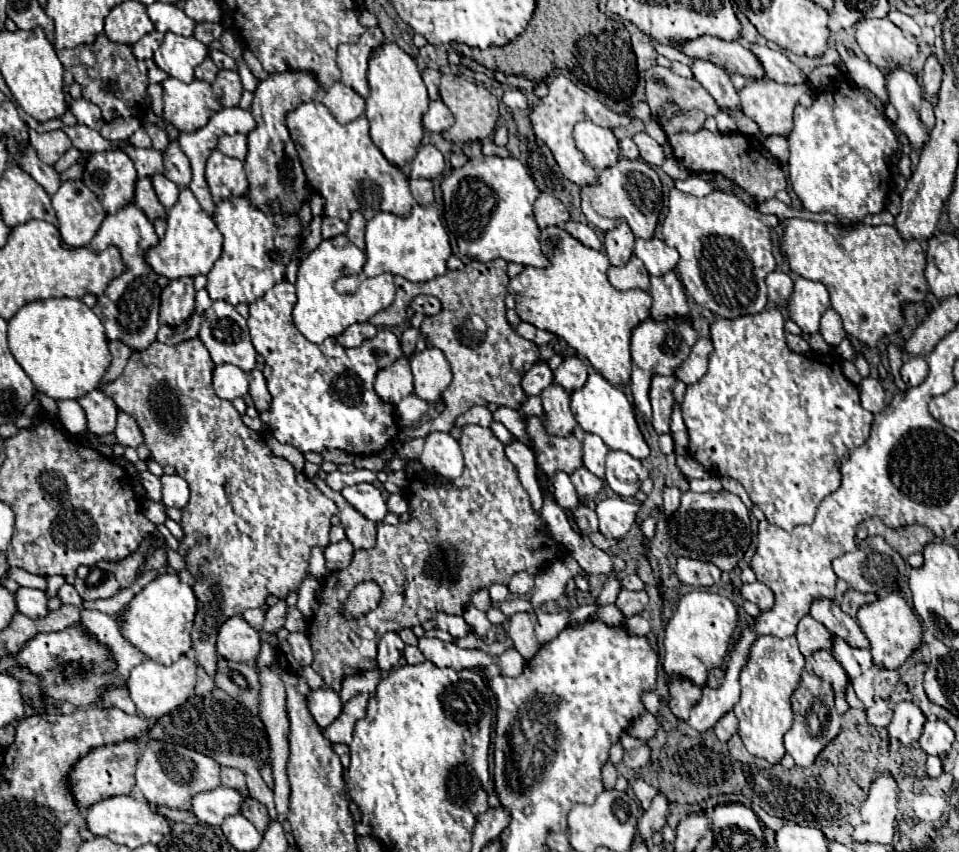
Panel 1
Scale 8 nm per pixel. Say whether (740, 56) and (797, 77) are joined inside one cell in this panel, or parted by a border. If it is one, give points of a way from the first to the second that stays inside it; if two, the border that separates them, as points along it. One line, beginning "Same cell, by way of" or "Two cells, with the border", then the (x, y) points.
Two cells, with the border (750, 47), (752, 53), (755, 53), (756, 57), (758, 57), (758, 59), (762, 62), (762, 65), (764, 66), (764, 71), (766, 72), (766, 78)

